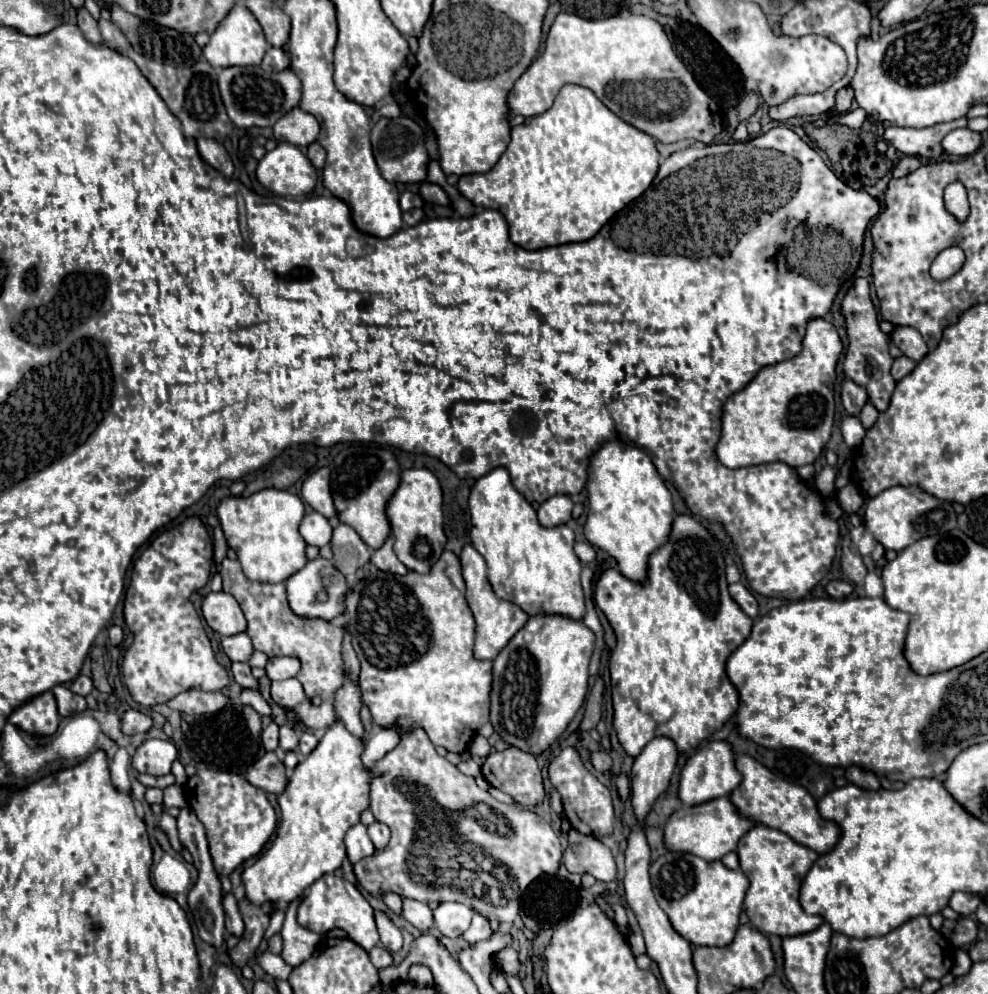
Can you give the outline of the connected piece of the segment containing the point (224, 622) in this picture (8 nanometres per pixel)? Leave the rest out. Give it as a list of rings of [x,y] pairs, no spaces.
[[[224,591],[208,593],[204,597],[202,615],[208,627],[220,635],[236,635],[246,629],[246,619],[238,601]]]

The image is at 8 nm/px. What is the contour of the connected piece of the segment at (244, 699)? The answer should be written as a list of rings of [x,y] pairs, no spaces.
[[[244,689],[240,694],[240,702],[242,705],[250,705],[261,716],[271,715],[271,707],[260,692]]]

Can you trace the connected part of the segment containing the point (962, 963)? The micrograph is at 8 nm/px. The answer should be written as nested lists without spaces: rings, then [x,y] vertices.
[[[958,949],[958,951],[956,951],[956,963],[954,963],[954,967],[952,967],[952,975],[954,975],[954,977],[960,977],[960,975],[968,973],[970,967],[972,967],[972,959],[968,957],[968,953],[966,953],[964,949]]]

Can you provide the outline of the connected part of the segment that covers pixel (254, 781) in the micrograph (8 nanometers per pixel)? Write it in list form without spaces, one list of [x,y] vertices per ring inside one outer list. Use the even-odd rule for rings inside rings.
[[[266,753],[246,771],[246,781],[258,789],[278,795],[286,787],[284,765],[275,753]]]

